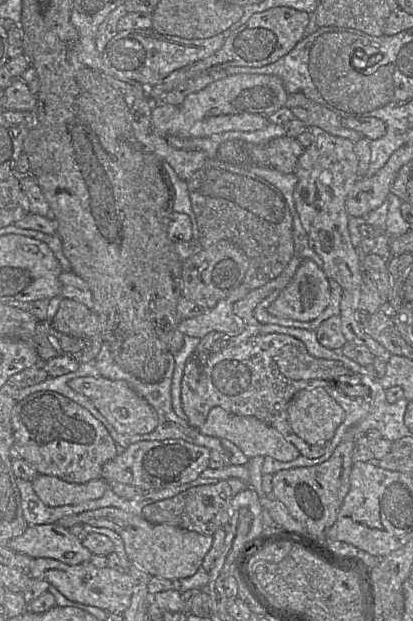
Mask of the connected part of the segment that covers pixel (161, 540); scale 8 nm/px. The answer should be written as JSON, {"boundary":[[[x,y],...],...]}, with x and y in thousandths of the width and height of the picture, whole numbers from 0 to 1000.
{"boundary":[[[249,816],[189,828],[194,844],[257,849],[278,855],[298,870],[312,902],[370,929],[397,932],[446,932],[487,915],[489,905],[516,874],[516,862],[484,860],[412,844],[375,844],[341,828],[327,829],[281,816]]]}

